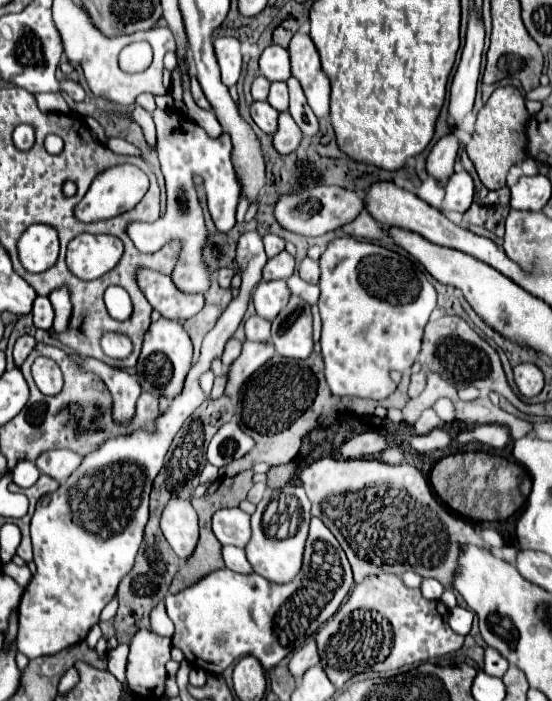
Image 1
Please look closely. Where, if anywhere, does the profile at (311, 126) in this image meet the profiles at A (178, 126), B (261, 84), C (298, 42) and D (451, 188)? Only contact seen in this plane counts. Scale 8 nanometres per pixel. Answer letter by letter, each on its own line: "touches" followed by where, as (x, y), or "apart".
A: apart
B: apart
C: touches (306, 97)
D: apart

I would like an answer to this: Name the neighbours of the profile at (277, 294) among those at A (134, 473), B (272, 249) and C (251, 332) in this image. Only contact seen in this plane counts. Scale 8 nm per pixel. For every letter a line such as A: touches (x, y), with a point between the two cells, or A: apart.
A: touches (254, 288)
B: apart
C: touches (262, 317)

